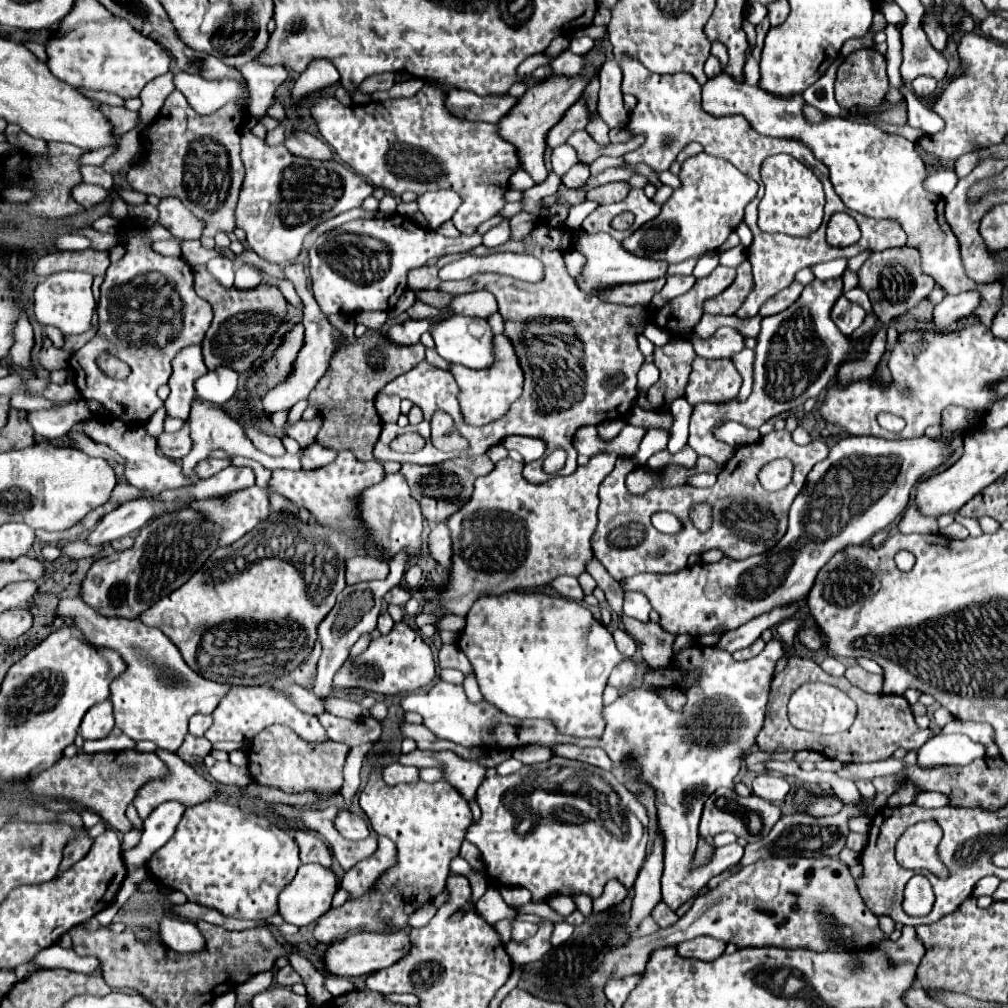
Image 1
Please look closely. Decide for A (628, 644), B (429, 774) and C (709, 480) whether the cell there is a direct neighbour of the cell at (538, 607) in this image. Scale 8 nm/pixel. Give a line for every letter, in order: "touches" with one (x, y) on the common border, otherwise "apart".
A: touches (617, 646)
B: apart
C: apart

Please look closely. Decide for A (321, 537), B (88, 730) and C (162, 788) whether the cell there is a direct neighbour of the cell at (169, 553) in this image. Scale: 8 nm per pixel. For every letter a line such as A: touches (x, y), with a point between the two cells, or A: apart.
A: touches (180, 585)
B: apart
C: apart

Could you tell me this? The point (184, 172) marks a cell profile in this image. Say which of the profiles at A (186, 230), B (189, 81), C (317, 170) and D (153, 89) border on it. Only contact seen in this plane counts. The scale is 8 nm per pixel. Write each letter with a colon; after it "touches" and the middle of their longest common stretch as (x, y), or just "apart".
A: touches (186, 207)
B: touches (207, 113)
C: touches (243, 178)
D: touches (160, 108)

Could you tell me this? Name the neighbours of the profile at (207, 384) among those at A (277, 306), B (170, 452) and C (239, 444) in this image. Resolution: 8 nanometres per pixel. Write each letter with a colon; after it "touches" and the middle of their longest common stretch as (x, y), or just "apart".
A: touches (224, 364)
B: apart
C: touches (208, 400)

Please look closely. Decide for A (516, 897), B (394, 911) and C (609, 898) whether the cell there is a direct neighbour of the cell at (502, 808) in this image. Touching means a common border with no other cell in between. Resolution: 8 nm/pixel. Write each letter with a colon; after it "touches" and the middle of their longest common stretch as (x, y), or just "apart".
A: touches (519, 886)
B: touches (466, 829)
C: touches (607, 882)

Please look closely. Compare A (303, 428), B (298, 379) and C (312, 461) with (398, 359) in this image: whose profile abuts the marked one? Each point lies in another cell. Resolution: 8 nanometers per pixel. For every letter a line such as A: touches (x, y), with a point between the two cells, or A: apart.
A: touches (319, 428)
B: touches (325, 372)
C: touches (325, 448)

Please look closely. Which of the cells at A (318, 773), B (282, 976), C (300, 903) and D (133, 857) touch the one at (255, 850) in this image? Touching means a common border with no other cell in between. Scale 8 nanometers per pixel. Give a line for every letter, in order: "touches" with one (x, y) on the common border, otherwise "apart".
A: apart
B: apart
C: touches (283, 888)
D: touches (168, 839)

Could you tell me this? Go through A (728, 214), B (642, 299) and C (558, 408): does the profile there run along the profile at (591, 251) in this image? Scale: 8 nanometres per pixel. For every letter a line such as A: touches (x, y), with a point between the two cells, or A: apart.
A: touches (641, 256)
B: touches (631, 282)
C: touches (582, 289)

